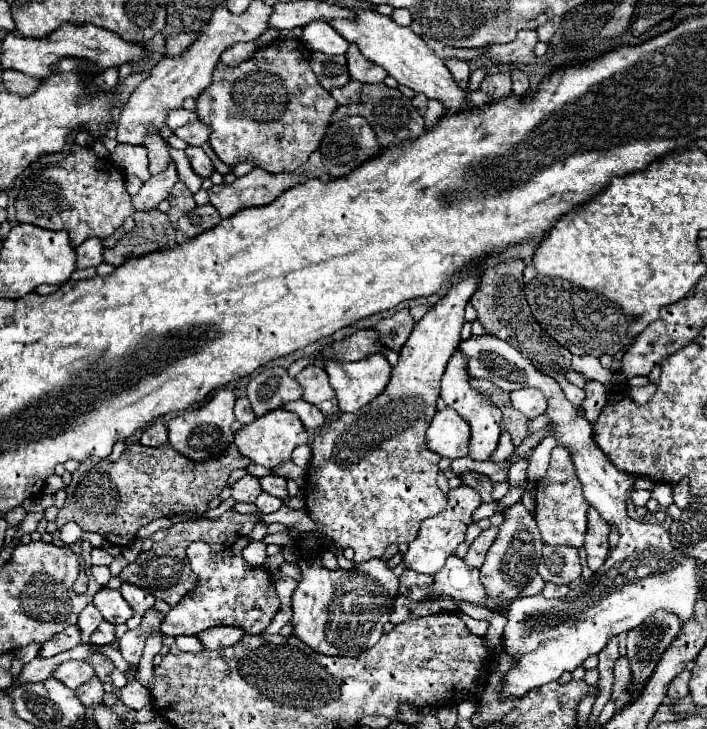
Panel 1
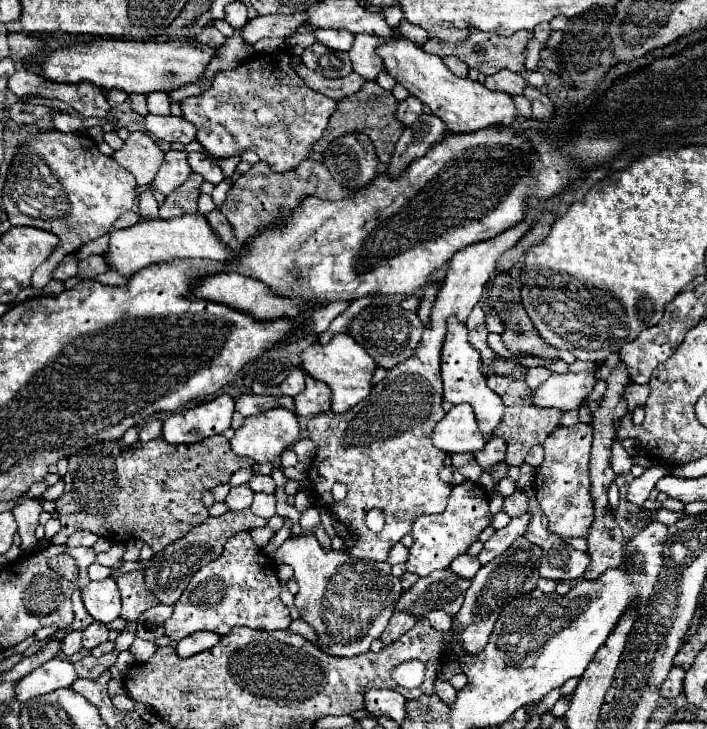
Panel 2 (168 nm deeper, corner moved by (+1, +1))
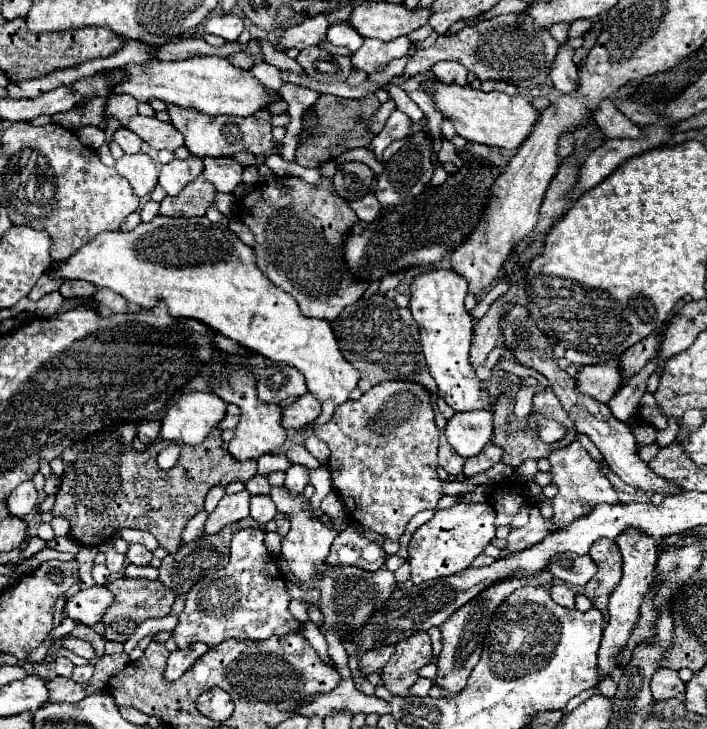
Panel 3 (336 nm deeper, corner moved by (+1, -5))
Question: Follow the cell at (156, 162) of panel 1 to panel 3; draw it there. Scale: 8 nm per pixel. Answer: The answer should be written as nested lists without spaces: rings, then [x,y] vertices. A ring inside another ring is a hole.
[[[147,153],[123,155],[117,159],[115,169],[131,183],[135,195],[139,197],[149,195],[157,185],[157,163]]]

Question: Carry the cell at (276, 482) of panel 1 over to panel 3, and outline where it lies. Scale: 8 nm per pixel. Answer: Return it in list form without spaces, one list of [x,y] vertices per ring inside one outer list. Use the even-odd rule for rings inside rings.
[[[255,475],[253,479],[249,479],[249,483],[245,487],[251,495],[269,495],[269,491],[271,491],[267,477],[261,477],[261,475]]]

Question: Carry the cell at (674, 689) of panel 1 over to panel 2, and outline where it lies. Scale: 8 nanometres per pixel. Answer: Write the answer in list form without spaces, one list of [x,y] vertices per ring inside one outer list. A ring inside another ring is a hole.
[[[673,667],[669,671],[669,675],[665,677],[665,681],[661,683],[661,695],[663,697],[677,697],[683,691],[683,677],[685,677],[685,669],[683,667]]]

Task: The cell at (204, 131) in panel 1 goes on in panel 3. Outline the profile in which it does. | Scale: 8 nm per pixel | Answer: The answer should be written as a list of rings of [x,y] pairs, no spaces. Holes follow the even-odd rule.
[[[137,115],[129,121],[127,129],[131,129],[133,133],[137,133],[143,141],[147,141],[153,149],[169,149],[175,151],[177,147],[185,145],[185,137],[171,125],[171,123],[163,123],[157,117],[143,117]]]

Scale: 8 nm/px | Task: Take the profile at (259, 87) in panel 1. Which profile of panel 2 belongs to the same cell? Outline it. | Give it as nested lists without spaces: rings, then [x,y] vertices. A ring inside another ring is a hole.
[[[271,53],[271,55],[253,55],[251,61],[239,65],[237,69],[223,71],[215,77],[213,85],[197,97],[181,99],[181,111],[187,121],[197,127],[197,141],[207,153],[217,159],[241,155],[245,151],[255,151],[261,161],[265,161],[273,171],[289,171],[307,159],[311,145],[323,135],[327,121],[335,109],[335,101],[309,89],[299,75],[289,69],[291,53]]]

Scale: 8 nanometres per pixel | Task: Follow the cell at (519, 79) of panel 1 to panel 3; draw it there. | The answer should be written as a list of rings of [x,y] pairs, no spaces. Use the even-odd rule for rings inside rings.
[[[569,133],[569,135],[561,135],[557,149],[559,157],[567,157],[567,155],[571,155],[571,153],[573,153],[575,147],[574,141],[574,136],[571,135],[571,133]]]

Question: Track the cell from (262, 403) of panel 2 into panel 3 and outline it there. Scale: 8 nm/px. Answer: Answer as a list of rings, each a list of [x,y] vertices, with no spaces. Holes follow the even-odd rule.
[[[229,405],[227,415],[225,415],[225,419],[221,421],[221,429],[227,429],[227,427],[235,429],[237,423],[239,423],[239,419],[241,419],[241,409],[239,409],[237,405]]]

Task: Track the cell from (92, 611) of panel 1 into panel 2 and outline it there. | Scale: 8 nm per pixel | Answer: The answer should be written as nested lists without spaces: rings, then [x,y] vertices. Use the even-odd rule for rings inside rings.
[[[81,631],[69,633],[69,635],[63,639],[63,643],[61,643],[61,651],[63,651],[67,657],[75,655],[75,653],[81,651],[81,649],[83,649],[83,647],[81,647]]]

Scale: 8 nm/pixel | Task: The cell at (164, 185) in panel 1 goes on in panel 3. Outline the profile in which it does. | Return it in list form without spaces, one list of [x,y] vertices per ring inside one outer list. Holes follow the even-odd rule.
[[[189,157],[187,161],[173,159],[171,163],[161,167],[159,185],[167,191],[167,195],[177,195],[187,183],[191,183],[201,173],[201,157]]]

